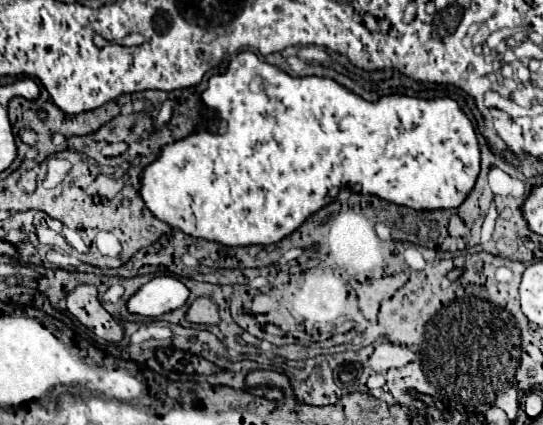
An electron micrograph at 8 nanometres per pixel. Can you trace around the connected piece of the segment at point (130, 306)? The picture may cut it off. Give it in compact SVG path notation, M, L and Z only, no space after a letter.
M163 275L145 283L127 301L127 311L141 317L161 317L179 309L189 297L189 289L175 277Z

